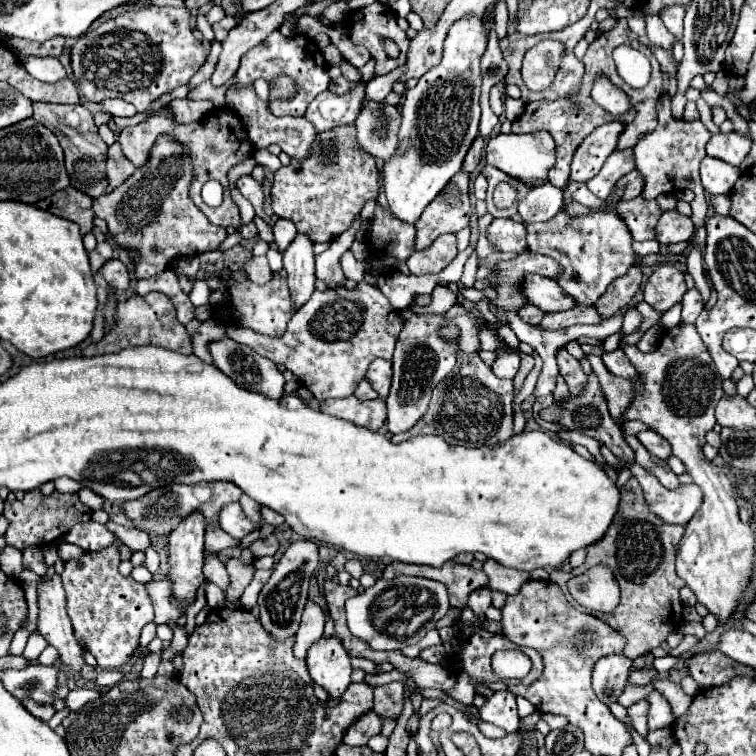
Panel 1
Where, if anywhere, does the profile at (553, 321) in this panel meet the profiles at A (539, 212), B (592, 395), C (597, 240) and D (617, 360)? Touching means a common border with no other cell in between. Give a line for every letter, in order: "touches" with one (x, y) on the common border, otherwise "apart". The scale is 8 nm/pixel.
A: apart
B: apart
C: touches (585, 306)
D: apart

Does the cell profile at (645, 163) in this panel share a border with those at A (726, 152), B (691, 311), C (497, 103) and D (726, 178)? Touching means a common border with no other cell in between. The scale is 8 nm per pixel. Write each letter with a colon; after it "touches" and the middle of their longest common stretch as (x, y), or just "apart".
A: touches (705, 145)
B: touches (700, 294)
C: apart
D: touches (700, 175)

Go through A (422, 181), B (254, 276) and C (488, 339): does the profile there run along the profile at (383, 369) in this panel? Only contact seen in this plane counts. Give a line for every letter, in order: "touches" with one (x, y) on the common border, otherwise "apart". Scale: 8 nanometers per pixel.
A: apart
B: apart
C: apart

